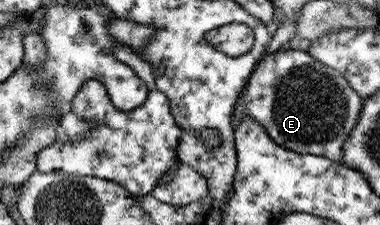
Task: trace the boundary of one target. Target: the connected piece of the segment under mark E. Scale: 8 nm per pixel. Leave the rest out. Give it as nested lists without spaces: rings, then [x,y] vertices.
[[[290,45],[264,55],[256,63],[256,69],[234,107],[232,126],[236,129],[248,114],[285,149],[326,157],[342,164],[345,144],[356,128],[362,107],[364,100],[340,72],[320,63],[307,51]]]

